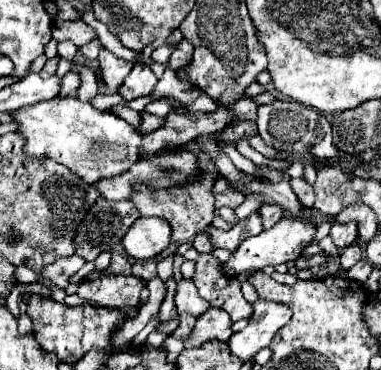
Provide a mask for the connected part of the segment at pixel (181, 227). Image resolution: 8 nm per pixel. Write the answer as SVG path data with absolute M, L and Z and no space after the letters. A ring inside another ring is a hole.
M194 141L186 143L186 145L180 145L180 147L164 147L160 149L158 153L144 153L142 157L158 157L158 155L170 155L170 153L178 153L182 149L190 149L192 153L196 153L198 157L198 163L200 163L200 171L198 171L198 181L194 179L192 183L188 185L178 185L178 187L166 187L166 189L152 189L146 181L136 181L132 183L132 195L130 195L130 201L134 203L136 211L140 215L148 215L148 217L162 217L170 223L172 229L171 241L175 243L190 243L198 233L202 233L214 219L214 195L212 195L212 187L218 179L218 167L214 165L214 161L198 149L198 145Z

